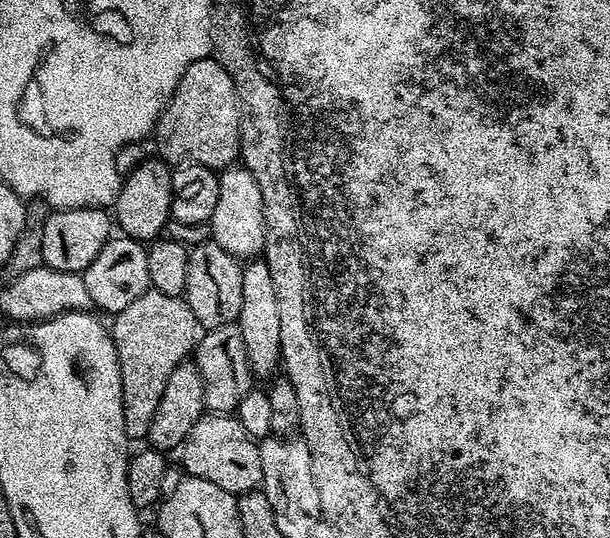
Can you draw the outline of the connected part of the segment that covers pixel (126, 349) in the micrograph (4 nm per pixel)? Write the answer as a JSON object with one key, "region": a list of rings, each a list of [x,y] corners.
{"region":[[[153,289],[136,297],[128,309],[117,312],[113,319],[112,334],[120,365],[126,438],[145,440],[150,434],[152,417],[156,417],[156,405],[160,405],[160,397],[164,397],[164,385],[168,385],[168,377],[172,377],[172,369],[195,354],[204,328],[200,321],[196,321],[196,313],[192,313],[185,298],[168,296]]]}

